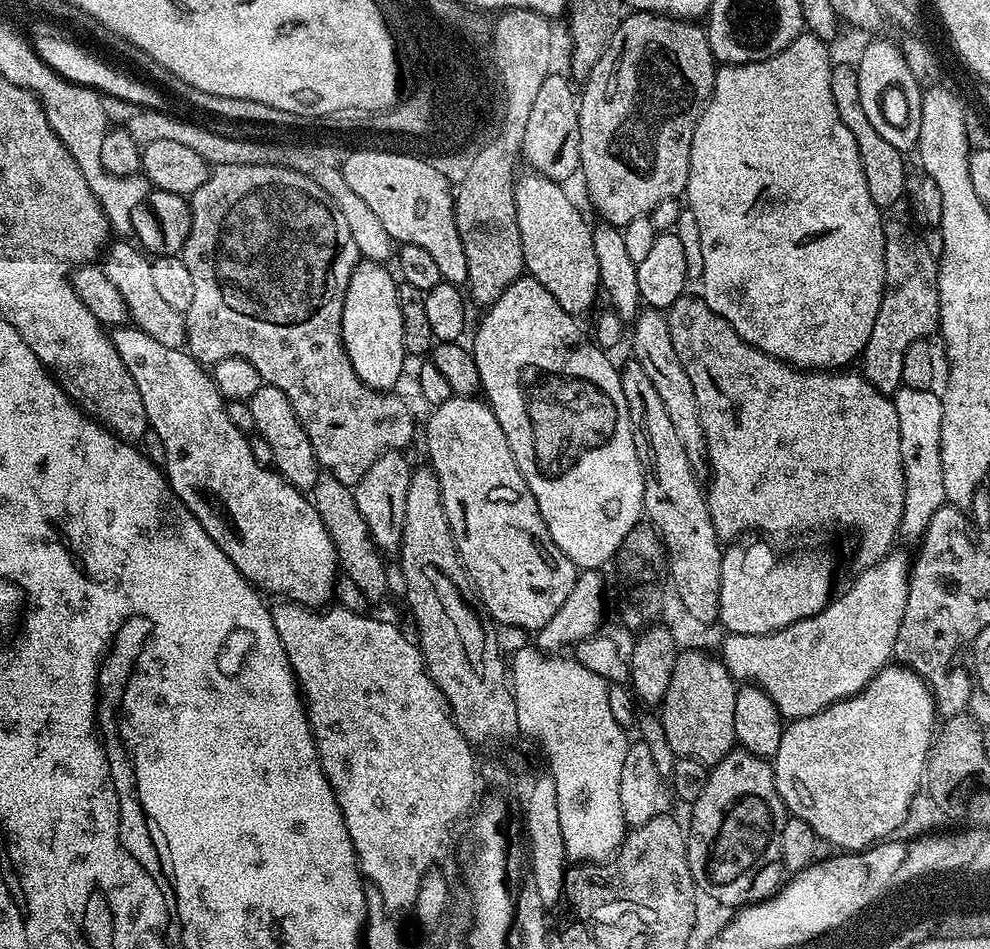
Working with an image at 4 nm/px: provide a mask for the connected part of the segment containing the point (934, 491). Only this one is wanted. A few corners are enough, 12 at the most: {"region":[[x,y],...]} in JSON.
{"region":[[901,385],[899,535],[917,541],[945,505],[943,399]]}

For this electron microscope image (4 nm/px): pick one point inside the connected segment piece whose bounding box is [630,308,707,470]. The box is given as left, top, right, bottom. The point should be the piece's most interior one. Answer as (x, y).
(652, 347)

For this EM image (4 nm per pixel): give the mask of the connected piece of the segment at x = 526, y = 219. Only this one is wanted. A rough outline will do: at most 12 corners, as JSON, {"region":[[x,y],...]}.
{"region":[[559,181],[514,198],[525,271],[567,313],[600,294],[593,234]]}

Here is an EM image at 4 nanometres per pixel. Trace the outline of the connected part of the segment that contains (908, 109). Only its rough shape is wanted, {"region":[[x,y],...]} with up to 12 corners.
{"region":[[901,45],[864,48],[858,94],[899,152],[920,143],[922,88]]}

